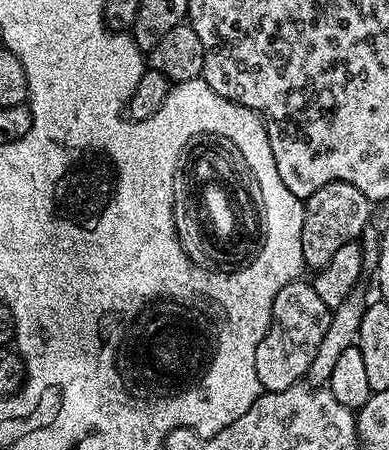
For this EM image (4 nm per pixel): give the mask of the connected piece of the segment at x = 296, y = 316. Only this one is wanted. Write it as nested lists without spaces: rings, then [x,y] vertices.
[[[300,278],[289,282],[289,286],[281,286],[277,298],[273,298],[271,321],[265,330],[265,338],[261,338],[261,346],[257,346],[257,378],[263,392],[289,390],[289,386],[300,383],[309,366],[313,366],[313,357],[321,347],[325,330],[329,330],[332,309],[321,302],[314,283],[307,281],[306,284],[305,281]]]

